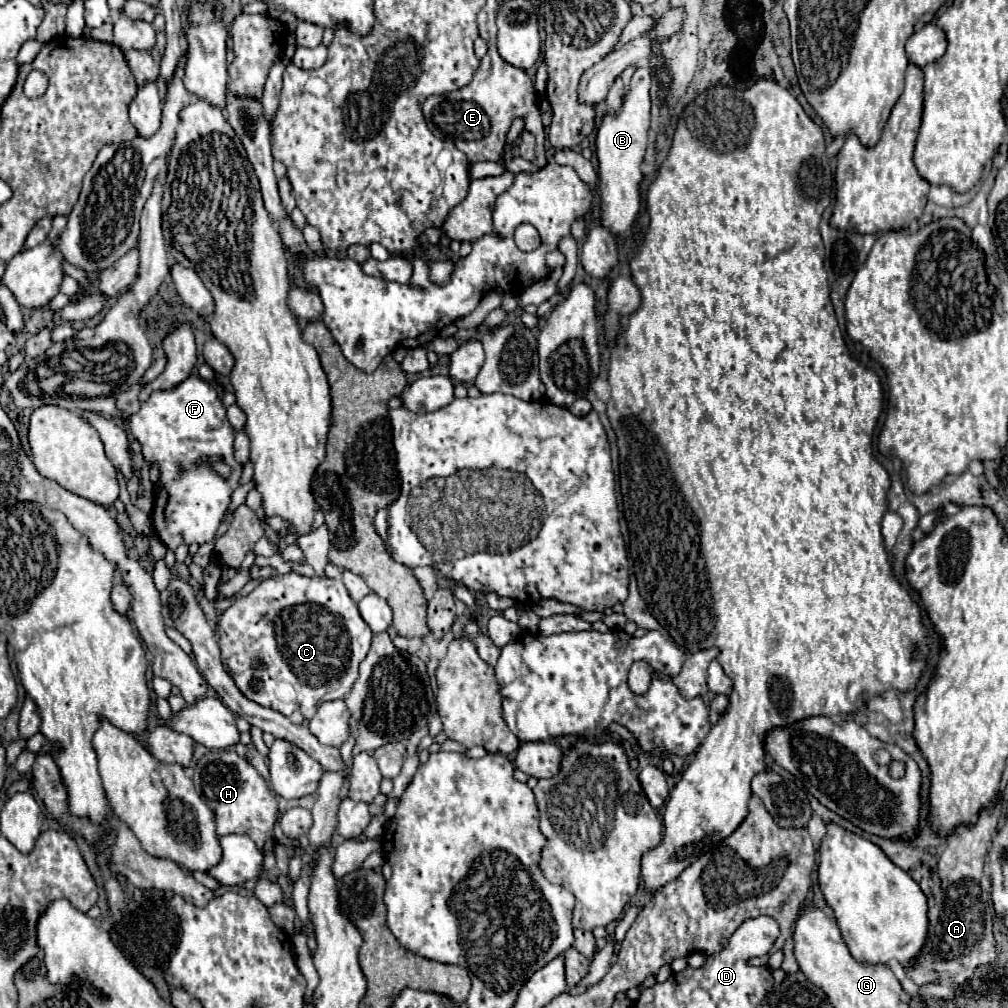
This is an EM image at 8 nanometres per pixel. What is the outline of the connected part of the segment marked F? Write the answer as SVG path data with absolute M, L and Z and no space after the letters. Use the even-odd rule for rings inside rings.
M191 375L171 391L153 391L141 409L129 417L129 429L141 443L143 457L161 469L153 511L153 527L161 541L169 549L177 549L181 543L201 545L211 541L241 477L241 465L233 459L235 431L225 417L215 383ZM213 459L223 459L231 467L227 479L213 469ZM163 517L167 523L165 529Z

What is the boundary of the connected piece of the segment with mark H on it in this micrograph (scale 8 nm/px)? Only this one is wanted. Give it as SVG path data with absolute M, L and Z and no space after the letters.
M211 751L199 759L193 775L195 791L203 803L207 803L217 821L217 835L249 835L259 849L263 849L265 839L273 837L273 825L277 821L277 801L271 795L265 779L249 765L247 759L239 757L235 751Z

